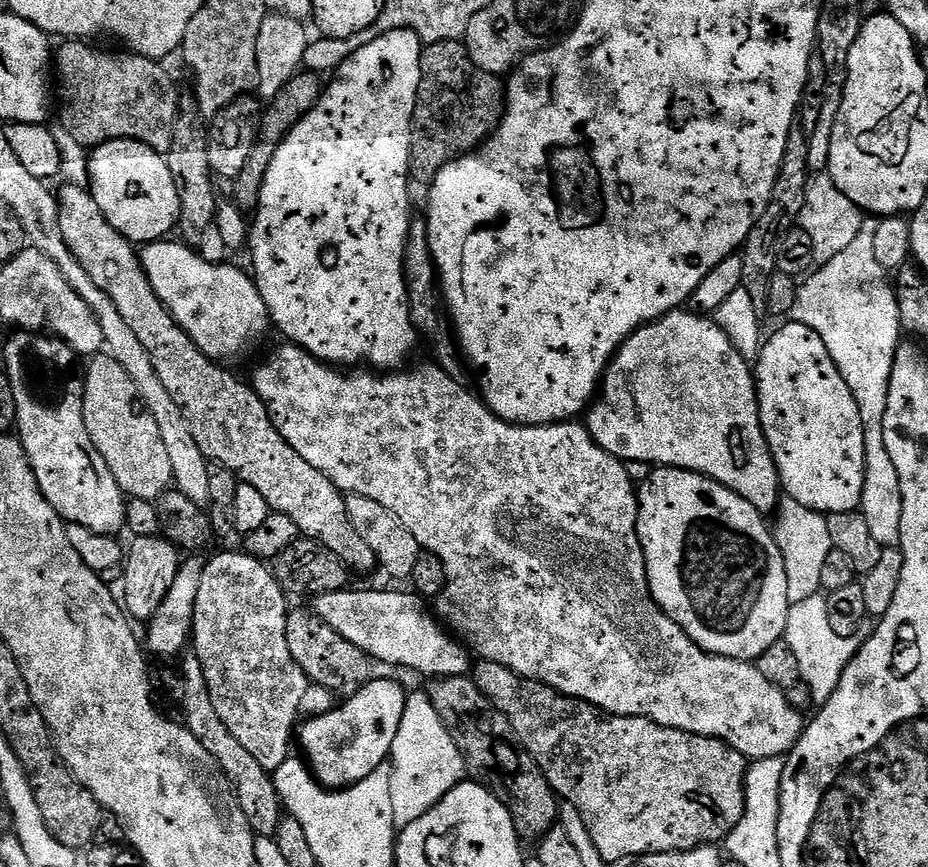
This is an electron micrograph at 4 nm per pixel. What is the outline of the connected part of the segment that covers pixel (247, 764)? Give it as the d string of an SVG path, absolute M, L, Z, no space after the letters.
M188 654L183 657L184 668L184 703L182 705L182 723L184 727L210 750L210 754L218 762L218 766L224 772L224 777L232 783L232 791L236 794L236 801L242 806L242 814L250 822L253 833L261 836L275 836L276 827L282 819L282 805L280 796L276 792L275 779L226 730L226 722L218 718L218 710L214 710L214 698L210 698L210 686L206 686L206 674L202 670L202 662L195 654Z

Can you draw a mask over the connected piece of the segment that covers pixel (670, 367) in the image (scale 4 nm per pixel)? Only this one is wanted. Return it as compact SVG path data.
M677 310L668 312L653 324L643 324L626 338L609 362L587 416L588 433L611 456L633 465L685 468L734 490L734 494L746 498L746 502L762 514L777 511L782 499L780 475L762 430L756 378L749 361L734 350L734 342L726 338L715 319L691 310Z

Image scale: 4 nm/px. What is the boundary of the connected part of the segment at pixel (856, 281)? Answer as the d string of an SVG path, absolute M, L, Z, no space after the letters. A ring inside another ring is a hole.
M865 217L864 227L860 229L858 238L854 238L854 242L850 242L850 246L846 246L842 254L819 265L797 287L791 319L795 323L810 326L810 330L814 330L818 338L826 342L826 350L830 350L830 358L834 358L838 374L846 378L846 386L850 386L850 394L854 394L854 402L858 402L858 414L862 414L862 430L866 438L866 474L858 511L866 518L866 526L870 526L876 541L884 548L894 548L899 545L902 534L902 482L898 482L898 470L894 470L894 462L886 450L882 418L886 414L886 398L890 374L896 361L896 349L902 343L902 329L893 281L888 281L891 280L889 273L878 266L878 258L874 258L874 235L880 225L879 217Z

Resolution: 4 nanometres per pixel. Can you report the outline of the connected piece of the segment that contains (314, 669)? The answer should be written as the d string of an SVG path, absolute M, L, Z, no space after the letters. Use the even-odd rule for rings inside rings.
M308 610L308 612L289 611L286 622L286 642L290 642L290 654L294 654L294 662L298 662L298 666L302 666L302 670L308 675L309 681L313 685L326 687L329 691L344 698L352 696L360 688L365 688L372 680L389 679L394 672L393 665L375 660L370 654L366 654L361 648L354 646L354 642L346 642L346 638L342 638L342 634L338 634L338 630L334 630L326 622L322 622L322 618L318 618L315 611L312 610Z

